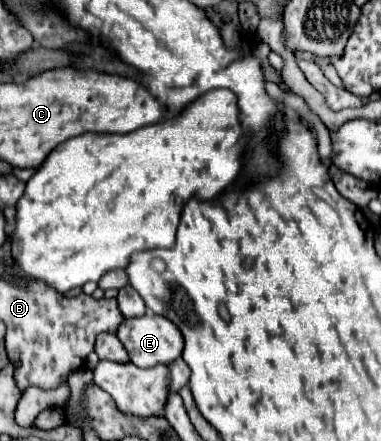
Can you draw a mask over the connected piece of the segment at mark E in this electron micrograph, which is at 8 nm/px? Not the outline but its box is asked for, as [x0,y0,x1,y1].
[117,312,183,368]

